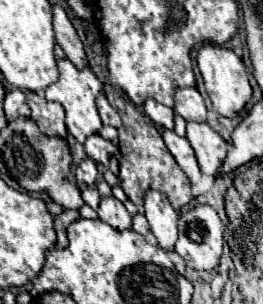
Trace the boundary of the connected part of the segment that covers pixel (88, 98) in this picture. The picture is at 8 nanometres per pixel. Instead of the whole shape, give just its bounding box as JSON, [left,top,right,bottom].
[45,57,103,143]

